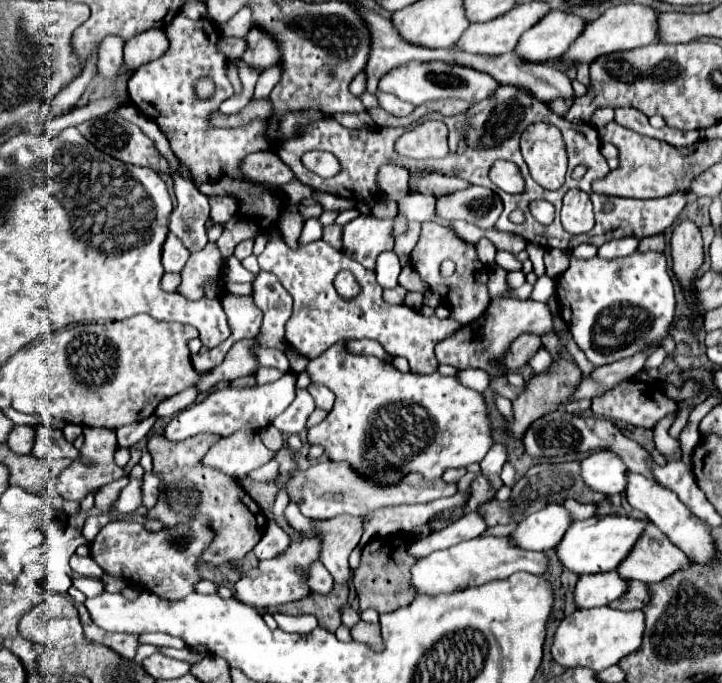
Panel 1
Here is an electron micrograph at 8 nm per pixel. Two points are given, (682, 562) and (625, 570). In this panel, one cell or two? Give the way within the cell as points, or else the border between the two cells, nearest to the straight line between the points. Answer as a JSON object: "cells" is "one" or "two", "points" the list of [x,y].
{"cells":"one","points":[[654,566]]}

